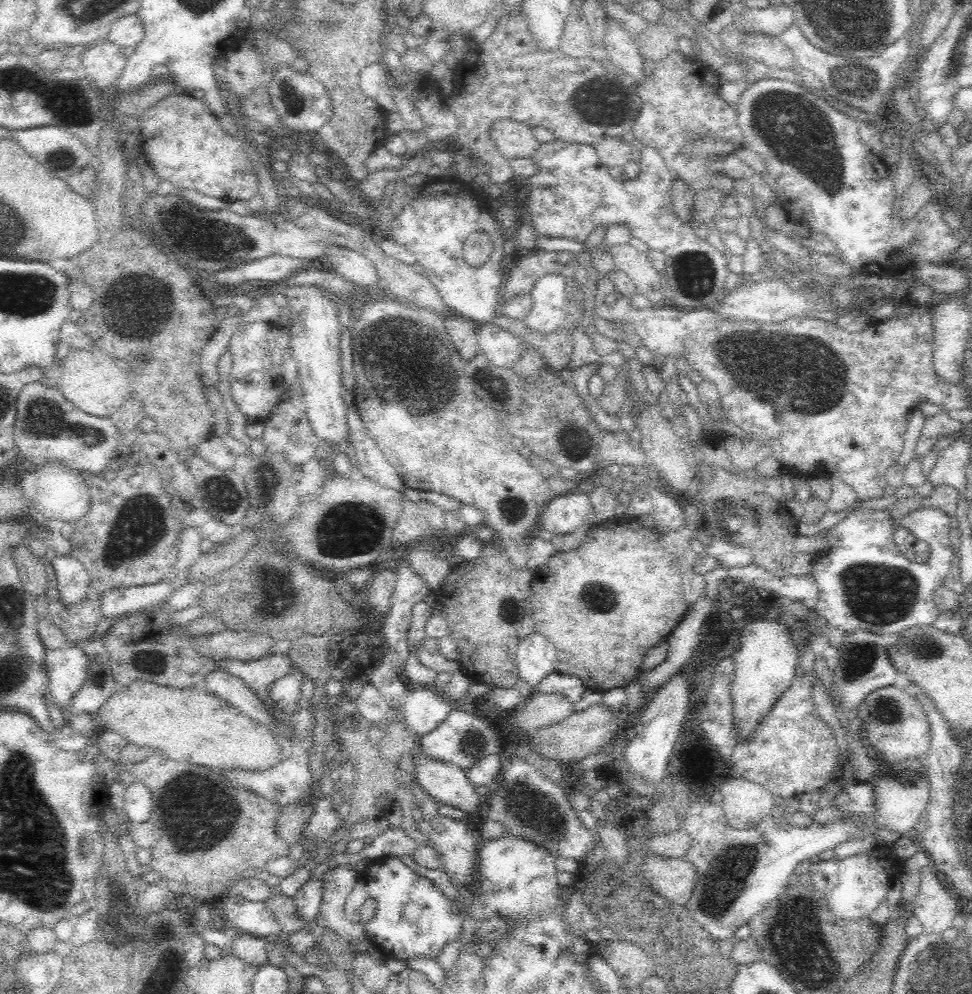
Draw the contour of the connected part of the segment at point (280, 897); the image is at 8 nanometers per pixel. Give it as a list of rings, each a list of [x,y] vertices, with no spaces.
[[[278,890],[278,894],[270,897],[266,902],[274,916],[279,921],[282,932],[298,933],[304,930],[310,930],[314,922],[304,920],[298,915],[298,907],[292,897],[286,897]]]

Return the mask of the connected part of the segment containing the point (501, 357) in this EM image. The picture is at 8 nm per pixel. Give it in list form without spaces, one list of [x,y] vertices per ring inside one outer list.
[[[492,323],[479,324],[477,347],[494,367],[511,369],[522,354],[522,338]]]

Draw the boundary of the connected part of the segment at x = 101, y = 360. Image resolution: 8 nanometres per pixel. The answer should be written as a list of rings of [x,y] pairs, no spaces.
[[[98,348],[72,349],[62,362],[62,370],[64,376],[56,388],[66,400],[70,400],[76,408],[88,412],[90,416],[112,416],[128,398],[128,382],[124,378],[124,372],[120,372],[116,364],[110,364],[110,358]]]

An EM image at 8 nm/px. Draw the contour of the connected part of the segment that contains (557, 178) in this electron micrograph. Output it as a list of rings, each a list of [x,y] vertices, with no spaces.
[[[554,138],[539,143],[531,157],[536,163],[536,174],[530,176],[528,180],[529,202],[524,209],[524,215],[538,237],[562,238],[582,244],[590,236],[590,232],[600,224],[604,226],[616,223],[629,224],[633,237],[642,240],[650,249],[660,250],[665,257],[671,287],[671,297],[667,298],[669,305],[681,310],[708,309],[726,296],[728,291],[724,288],[724,283],[731,273],[728,269],[728,253],[718,251],[707,239],[694,235],[690,224],[682,223],[672,213],[670,207],[672,175],[666,169],[662,155],[654,148],[642,148],[641,154],[636,157],[639,164],[637,175],[632,175],[626,182],[617,181],[610,174],[609,168],[600,162],[592,145],[566,143]]]

